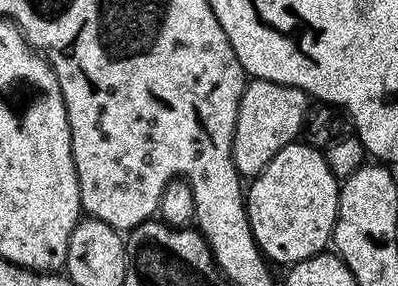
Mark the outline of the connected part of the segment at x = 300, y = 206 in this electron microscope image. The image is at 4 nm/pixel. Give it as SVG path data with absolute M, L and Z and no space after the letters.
M304 141L288 143L257 175L252 176L247 194L244 196L245 211L249 215L249 224L253 236L266 260L274 264L292 265L320 255L330 246L333 237L333 226L337 223L337 197L339 181L331 173L324 154L318 148L310 147Z

